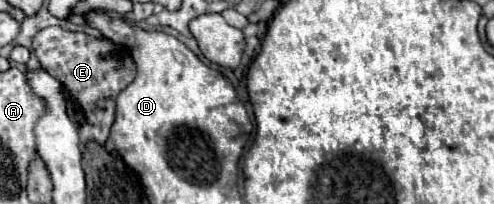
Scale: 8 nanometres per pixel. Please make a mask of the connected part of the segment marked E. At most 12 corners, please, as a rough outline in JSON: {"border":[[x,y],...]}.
{"border":[[33,37],[41,67],[83,109],[81,143],[105,145],[135,63],[105,37]]}

